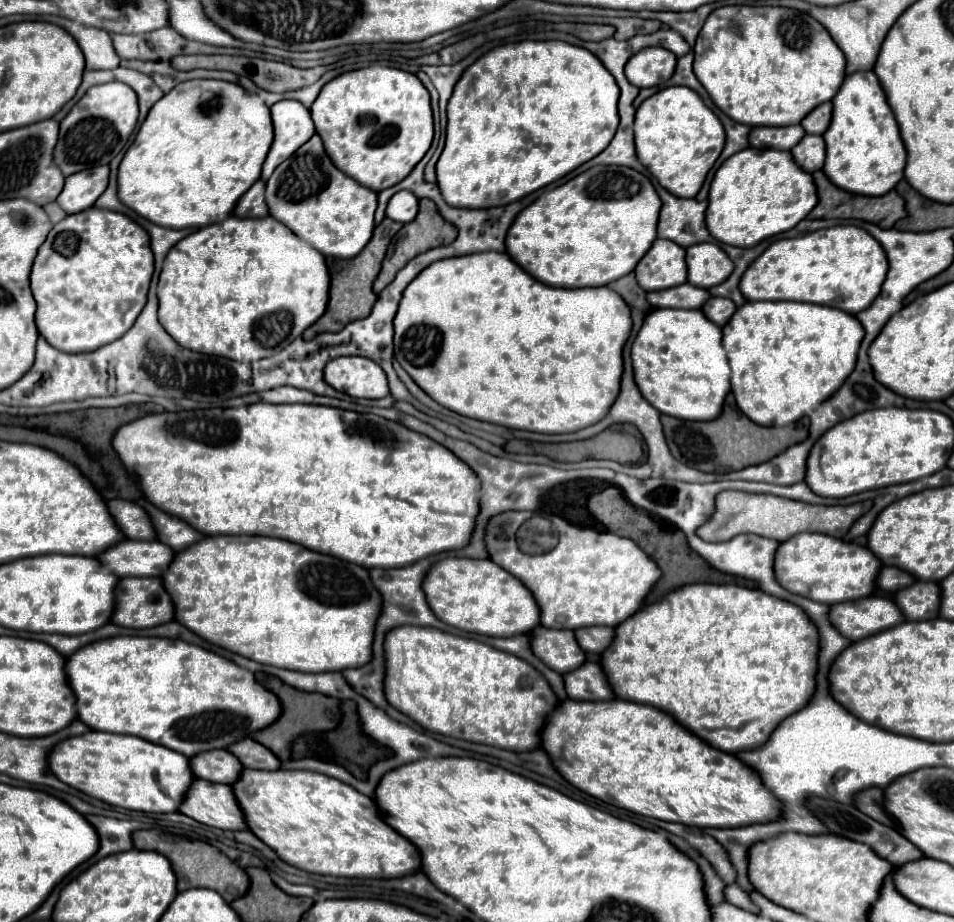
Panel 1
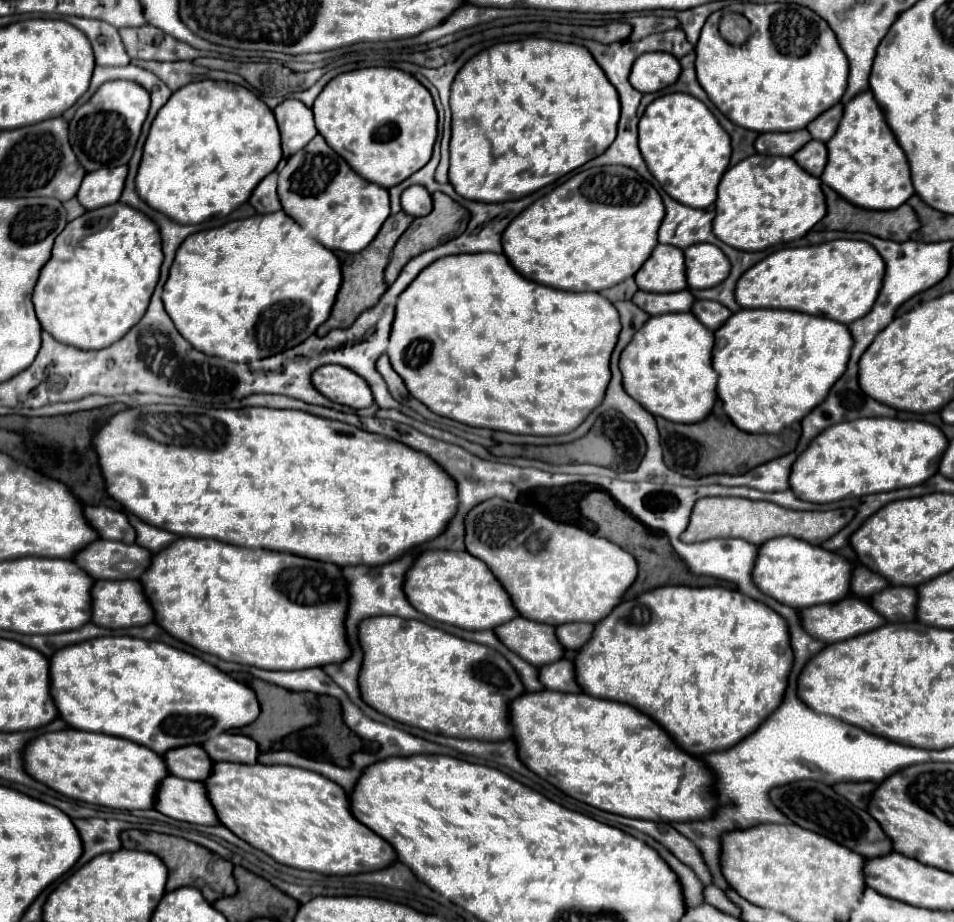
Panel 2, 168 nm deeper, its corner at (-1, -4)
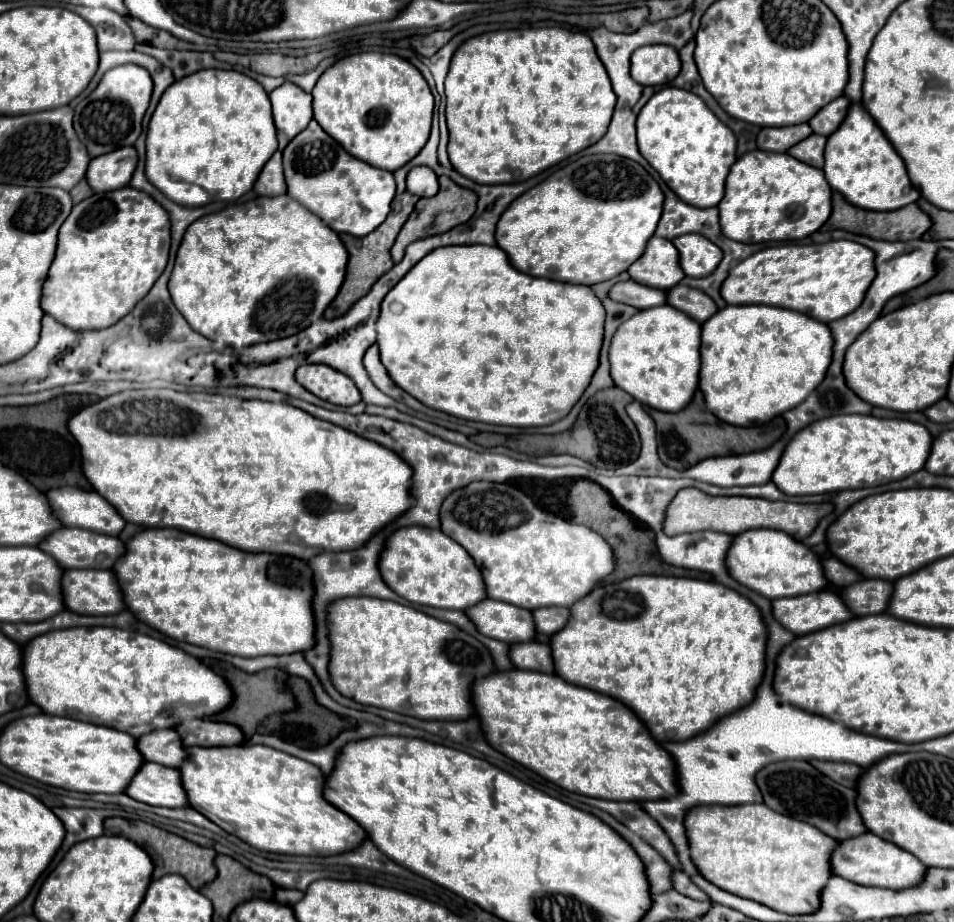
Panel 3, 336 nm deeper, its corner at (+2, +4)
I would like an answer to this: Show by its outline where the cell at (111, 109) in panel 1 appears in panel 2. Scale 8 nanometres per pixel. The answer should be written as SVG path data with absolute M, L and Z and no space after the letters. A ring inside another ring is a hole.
M116 79L104 83L88 103L84 103L70 121L70 145L86 171L100 167L126 165L134 153L142 125L148 117L150 93L138 83Z

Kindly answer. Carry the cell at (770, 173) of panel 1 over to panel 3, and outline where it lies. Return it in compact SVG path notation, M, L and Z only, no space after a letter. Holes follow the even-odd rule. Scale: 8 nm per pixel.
M761 149L741 155L725 183L725 195L717 205L719 223L725 237L741 243L767 243L767 241L795 241L815 233L831 213L831 187L821 169L815 169L787 153L767 153Z

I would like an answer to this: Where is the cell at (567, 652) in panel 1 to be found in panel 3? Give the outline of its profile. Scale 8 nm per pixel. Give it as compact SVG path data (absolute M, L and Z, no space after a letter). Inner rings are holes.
M485 599L483 603L471 607L467 615L477 625L479 633L491 639L499 639L509 645L529 643L535 639L533 613L527 609Z

